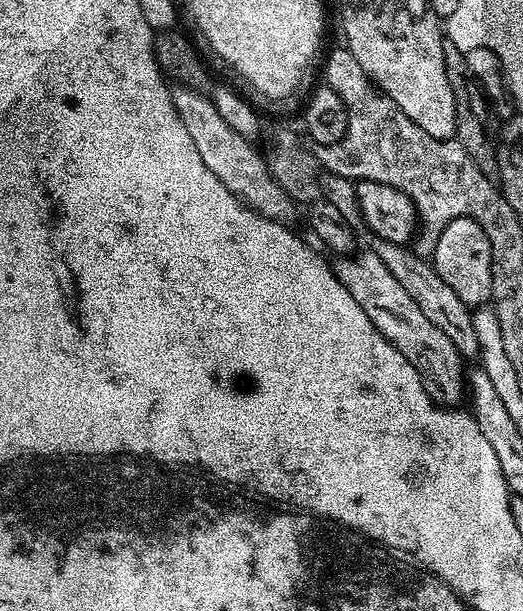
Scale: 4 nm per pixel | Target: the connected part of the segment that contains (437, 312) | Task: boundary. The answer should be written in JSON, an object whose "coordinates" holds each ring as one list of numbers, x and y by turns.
{"coordinates":[[370,237,370,242,367,244,368,249,373,251,375,255,381,258,381,262,387,266,391,274,395,276,403,288,409,292,411,298,417,302,421,312,425,317,435,324,437,328,441,328,448,336,449,340,453,342,458,349,462,359,469,360,469,358,476,359,479,355,479,345,477,344,476,332,473,330,471,310,449,284,445,284,439,276,434,267,427,261,427,263,412,254,406,245,387,241,384,238]]}

